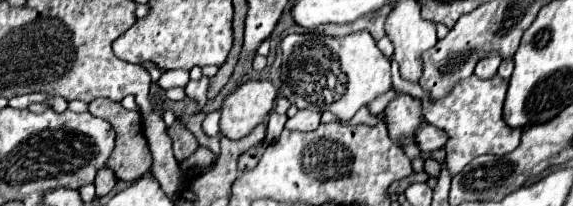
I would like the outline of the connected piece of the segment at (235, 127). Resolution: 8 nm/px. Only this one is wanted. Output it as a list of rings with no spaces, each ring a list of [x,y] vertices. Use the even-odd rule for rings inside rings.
[[[269,79],[247,81],[221,105],[221,135],[241,139],[249,135],[273,111],[279,87]]]

